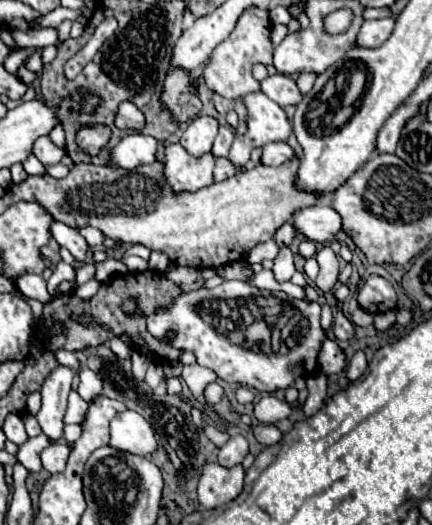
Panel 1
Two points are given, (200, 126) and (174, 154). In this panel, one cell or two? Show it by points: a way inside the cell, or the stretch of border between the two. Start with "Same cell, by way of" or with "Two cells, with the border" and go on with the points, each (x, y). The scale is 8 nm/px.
Two cells, with the border (176, 142), (181, 144), (187, 150), (187, 153), (193, 157), (201, 158), (203, 155), (211, 152)

